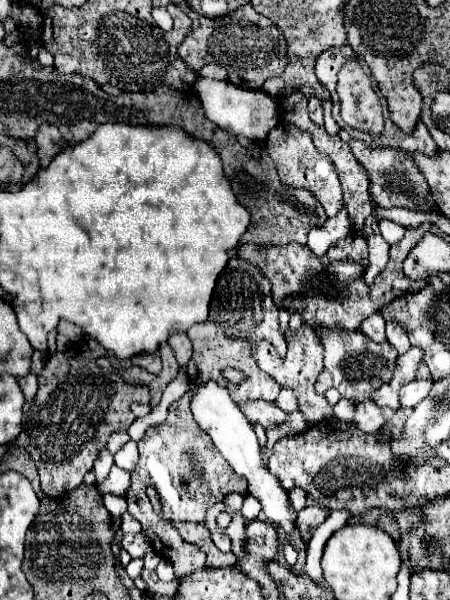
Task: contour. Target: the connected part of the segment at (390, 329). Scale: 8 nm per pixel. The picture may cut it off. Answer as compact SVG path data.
M386 323L386 339L398 353L406 353L410 349L410 341L408 341L406 331L396 323Z

